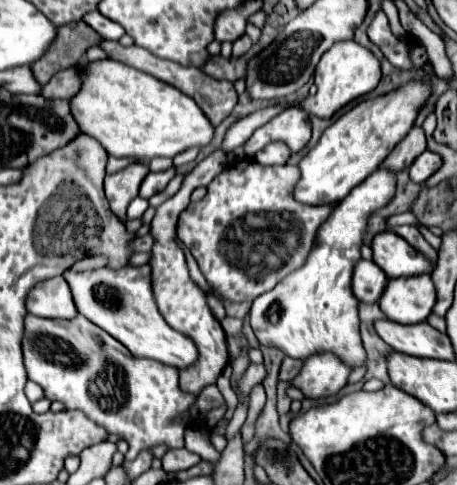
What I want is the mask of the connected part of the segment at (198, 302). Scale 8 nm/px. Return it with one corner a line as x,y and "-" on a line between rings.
216,150
208,158
204,158
202,162
198,162
194,166
194,170
190,174
186,174
180,190
170,200
166,200
164,204
160,204
156,208
156,216
152,220
152,230
150,230
152,236
156,238
152,262
154,262
154,294
156,294
158,308
160,308
162,316
166,318
166,322
172,328
176,328
180,332
186,332
186,336
190,336
192,340
196,340
198,362
194,366
190,366
190,370
182,370
180,372
180,386
182,386
182,390
196,392
196,394
204,386
216,382
218,374
222,372
222,368
228,362
228,350
226,350
224,330
222,330
220,322
214,318
210,306
206,302
204,290
190,278
184,252
176,246
174,234
176,234
176,222
178,222
180,212
190,204
192,190
198,188
198,186
208,186
208,182
214,180
214,176
218,176
224,168
226,168
226,154
222,150

